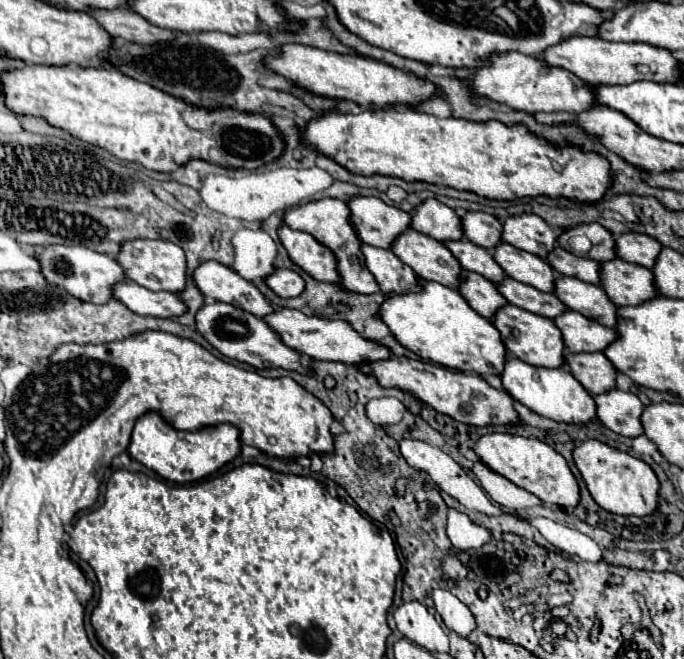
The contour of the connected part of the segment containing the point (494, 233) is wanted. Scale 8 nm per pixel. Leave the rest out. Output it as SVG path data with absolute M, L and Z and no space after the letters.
M471 211L463 217L463 233L465 239L469 239L471 243L485 247L485 249L495 249L503 239L499 239L499 231L503 231L503 225L499 223L499 219L495 219L489 213L481 213L481 211Z

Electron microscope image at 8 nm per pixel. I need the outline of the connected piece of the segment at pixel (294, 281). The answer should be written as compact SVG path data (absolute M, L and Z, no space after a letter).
M277 269L265 281L279 297L299 297L305 291L305 279L291 269Z

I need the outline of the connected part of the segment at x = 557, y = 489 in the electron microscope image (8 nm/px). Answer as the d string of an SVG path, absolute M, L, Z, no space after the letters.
M491 433L491 435L481 437L475 443L473 451L495 473L503 475L517 487L537 495L543 503L553 503L557 507L571 507L571 509L579 505L577 477L571 473L565 457L557 453L551 445L539 439L527 439L519 435L507 435L507 433Z

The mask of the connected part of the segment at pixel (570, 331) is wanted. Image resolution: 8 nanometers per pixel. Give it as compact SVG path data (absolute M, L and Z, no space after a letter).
M567 311L553 321L561 329L565 347L571 353L597 353L603 351L611 339L615 339L615 329L603 327L601 323L595 323L577 311Z

